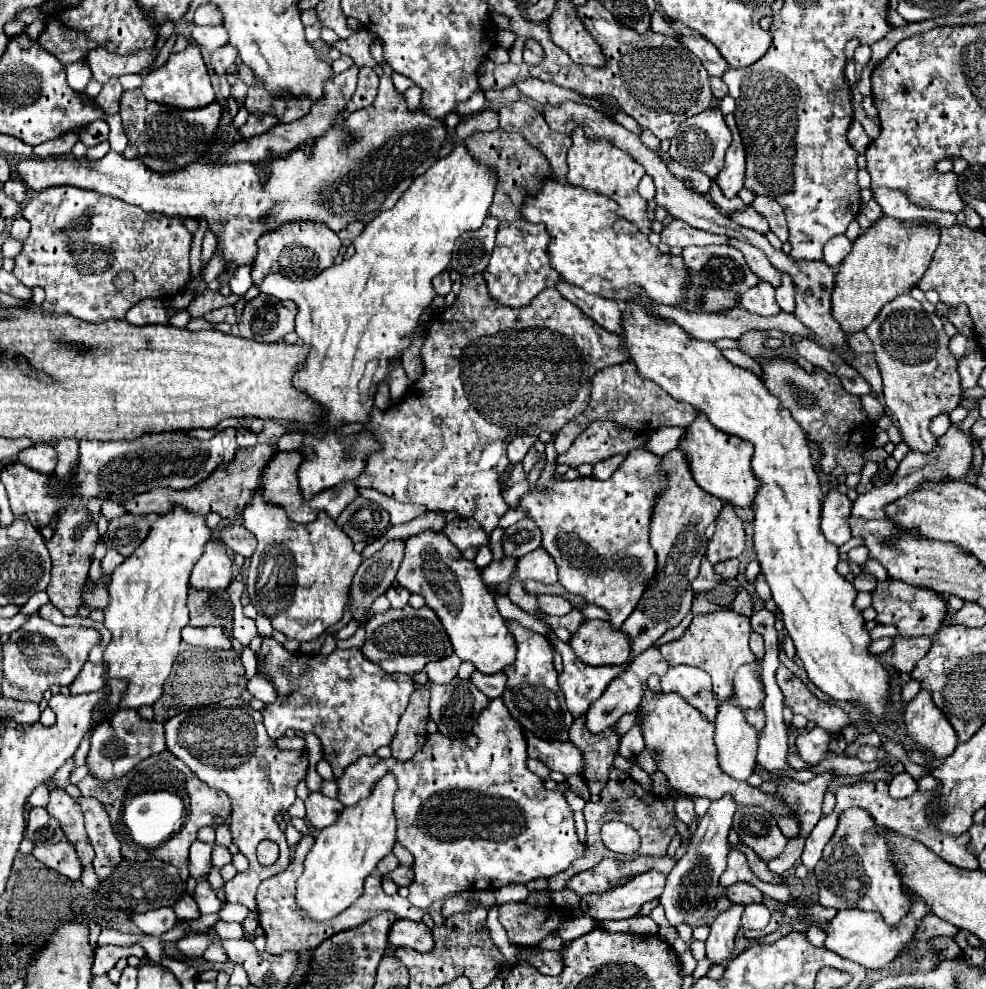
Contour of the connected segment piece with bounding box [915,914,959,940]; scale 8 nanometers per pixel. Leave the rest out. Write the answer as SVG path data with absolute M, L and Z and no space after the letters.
M927 914L919 926L919 934L915 934L915 940L927 940L927 938L935 938L935 936L955 936L959 932L959 928L947 924L945 920L941 920L935 914Z

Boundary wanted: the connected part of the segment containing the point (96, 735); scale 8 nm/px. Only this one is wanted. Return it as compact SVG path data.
M121 708L117 710L109 720L101 722L91 736L91 748L85 758L85 766L89 768L89 776L111 782L121 776L125 776L133 766L137 766L141 760L163 752L165 750L165 736L163 736L163 724L155 720L143 720L135 710Z

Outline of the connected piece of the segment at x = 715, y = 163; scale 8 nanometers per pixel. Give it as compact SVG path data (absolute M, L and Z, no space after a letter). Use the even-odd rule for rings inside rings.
M715 106L703 110L701 114L695 114L693 118L687 118L685 122L681 122L681 126L677 128L675 136L671 138L671 146L669 146L669 156L673 160L677 160L683 166L695 168L705 172L709 178L715 178L723 166L723 158L725 158L725 150L731 144L731 132L723 120L721 110Z

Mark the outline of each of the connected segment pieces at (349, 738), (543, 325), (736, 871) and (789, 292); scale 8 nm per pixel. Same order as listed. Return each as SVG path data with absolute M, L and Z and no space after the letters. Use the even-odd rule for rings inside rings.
M271 638L263 640L259 654L265 656L265 674L273 680L279 694L279 698L261 712L269 736L277 740L285 736L289 728L317 734L335 778L359 756L375 754L379 746L391 744L397 722L415 690L411 676L381 672L379 666L363 658L359 648L337 648L329 656L305 656L285 650L283 644Z
M475 274L475 276L463 276L463 286L461 286L461 292L459 292L455 304L429 322L425 342L423 342L423 348L421 348L421 360L423 360L425 372L415 382L417 398L405 398L403 402L395 404L389 410L377 410L377 408L371 410L367 432L377 442L381 442L381 448L367 456L365 470L355 480L355 486L373 488L377 492L383 492L383 494L395 498L397 502L425 504L429 510L435 510L435 512L453 510L453 512L461 514L463 518L473 516L475 520L481 522L485 532L491 534L497 526L499 516L509 510L509 506L501 498L501 484L499 484L499 476L509 466L509 460L507 460L507 454L505 454L505 442L509 442L509 438L523 436L523 434L539 436L541 432L561 430L561 426L565 426L565 422L569 422L571 418L575 418L577 414L581 414L585 410L585 406L589 402L589 394L591 394L591 376L605 366L613 366L613 364L621 364L621 362L629 360L629 352L625 350L625 342L623 342L621 336L611 334L611 332L603 330L601 326L597 326L591 318L587 318L581 310L577 310L577 306L573 306L569 300L565 300L557 290L543 290L543 294L537 294L537 298L533 300L533 306L529 306L529 310L505 310L505 306L497 306L489 298L489 294L485 290L483 276ZM435 418L441 418L441 424L435 424Z
M731 848L729 850L729 864L727 864L727 870L721 874L721 886L731 886L733 882L751 882L755 886L755 880L757 876L751 874L749 866L747 866L747 858L741 850L737 848Z
M783 274L783 282L781 288L777 288L777 304L785 310L785 312L793 312L795 310L795 298L793 298L793 284L791 278L787 274Z

